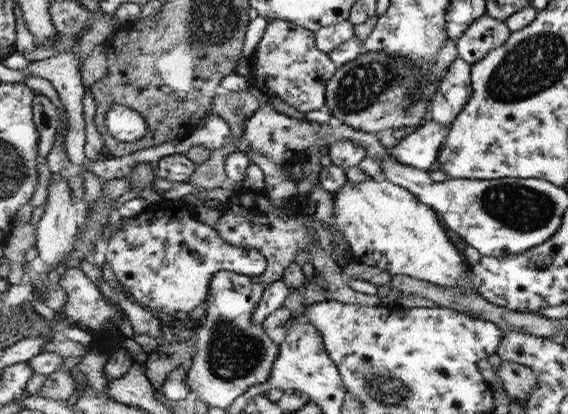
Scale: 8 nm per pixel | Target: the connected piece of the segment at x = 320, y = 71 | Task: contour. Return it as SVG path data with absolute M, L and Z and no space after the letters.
M268 20L262 39L258 42L249 58L249 64L243 70L243 77L247 86L254 84L258 90L278 98L294 106L299 112L313 111L322 108L326 103L327 84L338 70L335 61L315 44L315 31L297 25L294 21Z

